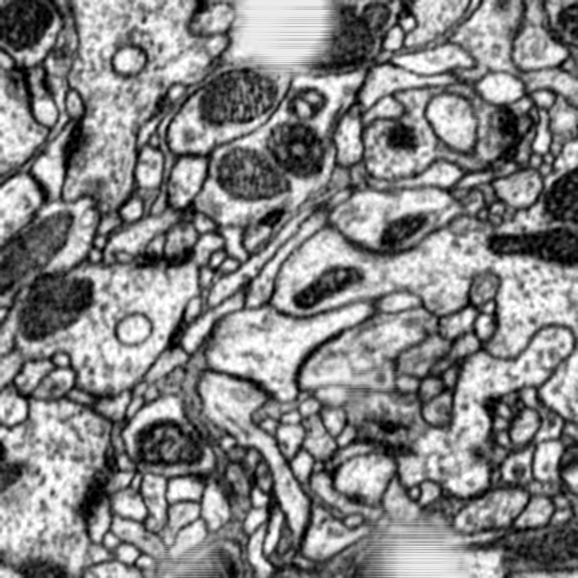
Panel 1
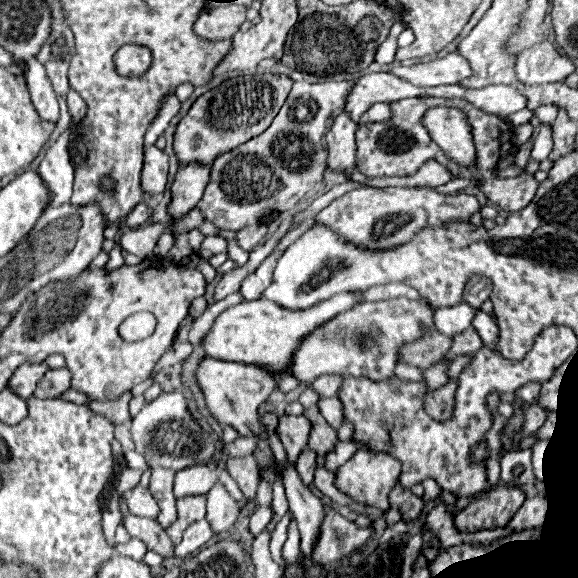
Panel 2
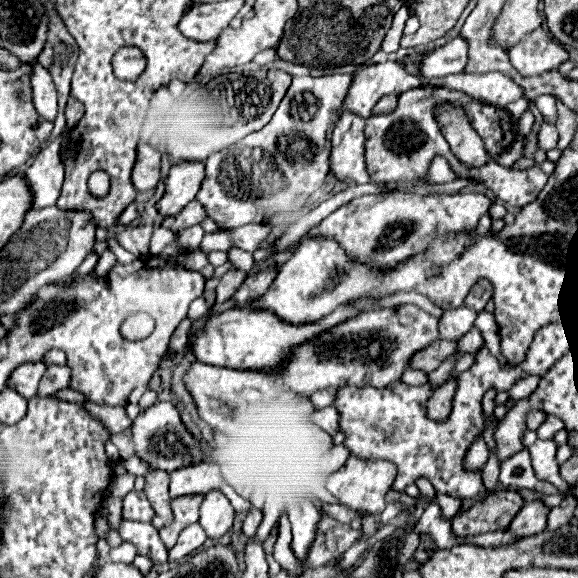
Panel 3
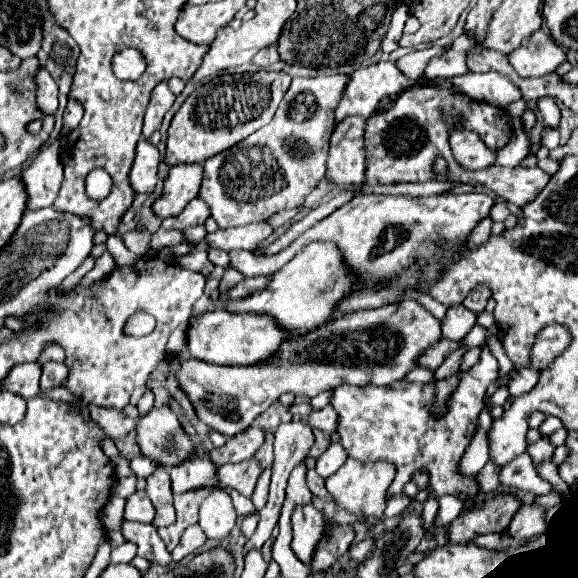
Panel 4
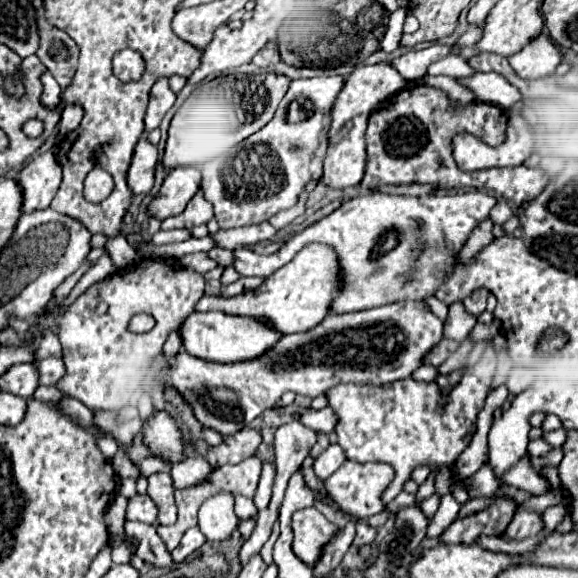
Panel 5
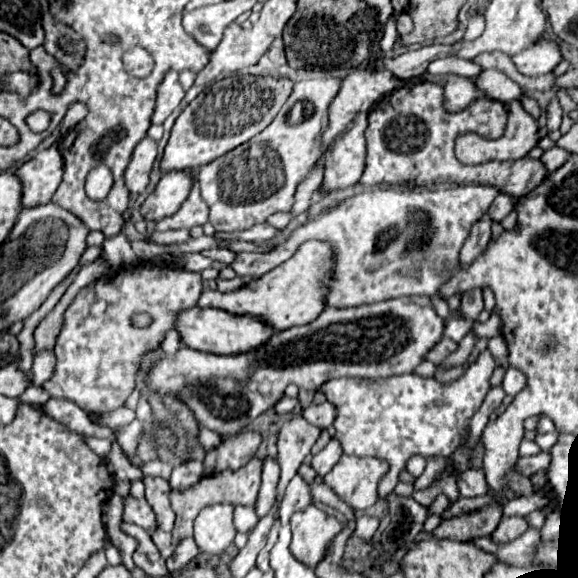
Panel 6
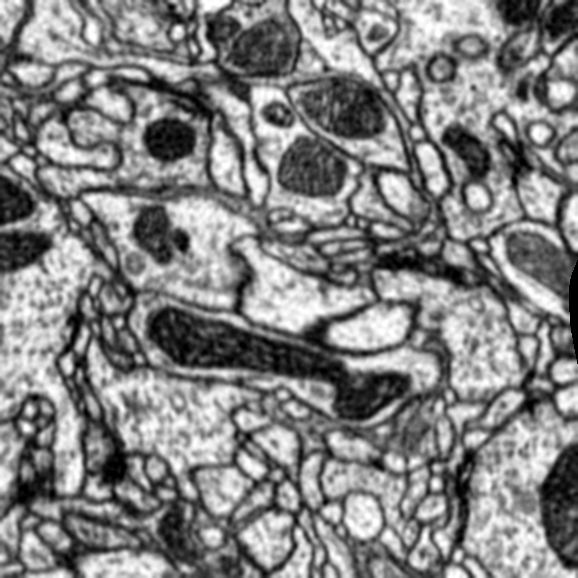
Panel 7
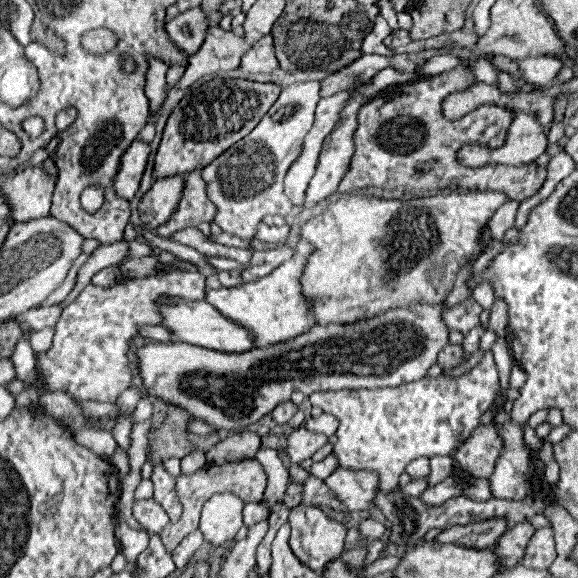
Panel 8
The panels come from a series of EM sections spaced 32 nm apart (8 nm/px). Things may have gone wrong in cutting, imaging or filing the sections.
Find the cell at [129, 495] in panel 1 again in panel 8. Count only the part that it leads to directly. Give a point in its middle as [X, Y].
[153, 519]

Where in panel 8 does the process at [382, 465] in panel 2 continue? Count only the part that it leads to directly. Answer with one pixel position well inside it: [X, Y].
[355, 488]

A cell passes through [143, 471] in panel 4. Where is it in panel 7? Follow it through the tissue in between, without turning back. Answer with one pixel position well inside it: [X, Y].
[413, 461]

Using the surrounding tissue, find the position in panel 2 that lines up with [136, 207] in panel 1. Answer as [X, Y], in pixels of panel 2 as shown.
[143, 210]

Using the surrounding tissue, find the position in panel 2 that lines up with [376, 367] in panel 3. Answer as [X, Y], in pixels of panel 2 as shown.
[372, 357]

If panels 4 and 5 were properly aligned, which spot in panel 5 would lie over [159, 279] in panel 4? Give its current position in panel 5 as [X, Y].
[159, 279]

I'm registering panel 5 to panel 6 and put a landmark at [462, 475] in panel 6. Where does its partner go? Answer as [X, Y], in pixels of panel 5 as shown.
[469, 477]

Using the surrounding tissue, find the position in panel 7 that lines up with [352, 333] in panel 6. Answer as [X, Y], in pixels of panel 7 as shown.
[207, 334]

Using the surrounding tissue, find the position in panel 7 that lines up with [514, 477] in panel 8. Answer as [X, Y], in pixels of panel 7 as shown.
[63, 473]

